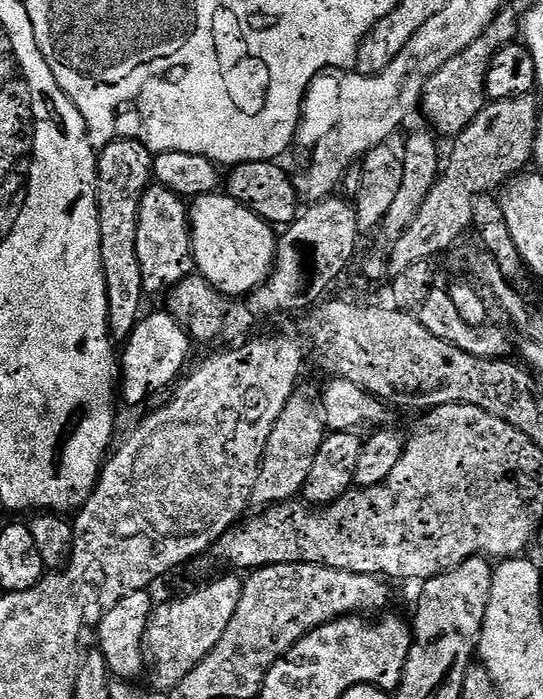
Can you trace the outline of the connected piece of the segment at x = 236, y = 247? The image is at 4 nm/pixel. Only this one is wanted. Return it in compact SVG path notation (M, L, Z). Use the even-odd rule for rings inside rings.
M212 192L209 196L197 195L191 201L188 209L188 219L192 226L192 253L196 259L195 271L210 282L210 286L217 288L223 296L229 298L247 297L250 286L259 286L268 280L274 263L273 225L262 219L254 210L250 210L233 196Z

